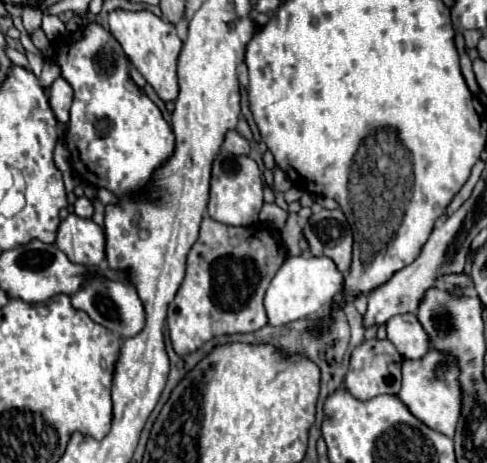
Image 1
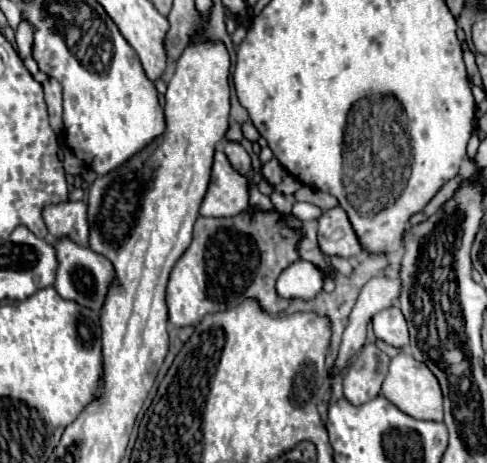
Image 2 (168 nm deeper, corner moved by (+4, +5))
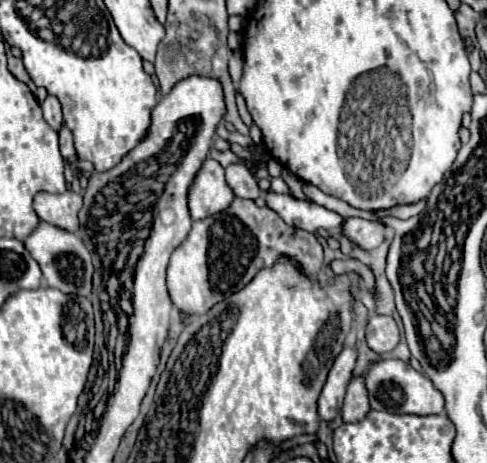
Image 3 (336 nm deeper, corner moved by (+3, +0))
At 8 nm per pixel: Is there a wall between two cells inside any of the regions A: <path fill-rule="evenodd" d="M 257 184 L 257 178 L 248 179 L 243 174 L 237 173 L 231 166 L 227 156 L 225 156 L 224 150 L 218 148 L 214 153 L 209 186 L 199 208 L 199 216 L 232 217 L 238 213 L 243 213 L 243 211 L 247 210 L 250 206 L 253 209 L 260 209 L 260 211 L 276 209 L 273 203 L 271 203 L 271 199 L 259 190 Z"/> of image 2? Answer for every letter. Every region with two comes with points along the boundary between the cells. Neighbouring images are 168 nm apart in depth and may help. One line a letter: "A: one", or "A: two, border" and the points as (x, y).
A: two, border (256, 184), (251, 183), (248, 186), (248, 202), (250, 205)

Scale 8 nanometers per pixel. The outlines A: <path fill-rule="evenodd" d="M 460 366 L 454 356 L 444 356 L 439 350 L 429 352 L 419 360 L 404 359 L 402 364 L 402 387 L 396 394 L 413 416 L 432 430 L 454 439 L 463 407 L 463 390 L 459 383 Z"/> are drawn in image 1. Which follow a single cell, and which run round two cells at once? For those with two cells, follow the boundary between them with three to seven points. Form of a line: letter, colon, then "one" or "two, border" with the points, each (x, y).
A: one

